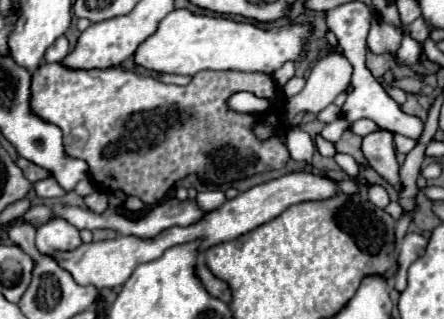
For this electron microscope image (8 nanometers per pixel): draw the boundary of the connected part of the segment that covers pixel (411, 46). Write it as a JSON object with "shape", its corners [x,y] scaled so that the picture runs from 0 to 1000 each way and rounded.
{"shape":[[[917,100],[908,107],[903,144],[890,163],[890,201],[894,207],[930,207],[948,188],[953,169],[953,132],[939,132],[935,119],[926,119]]]}

